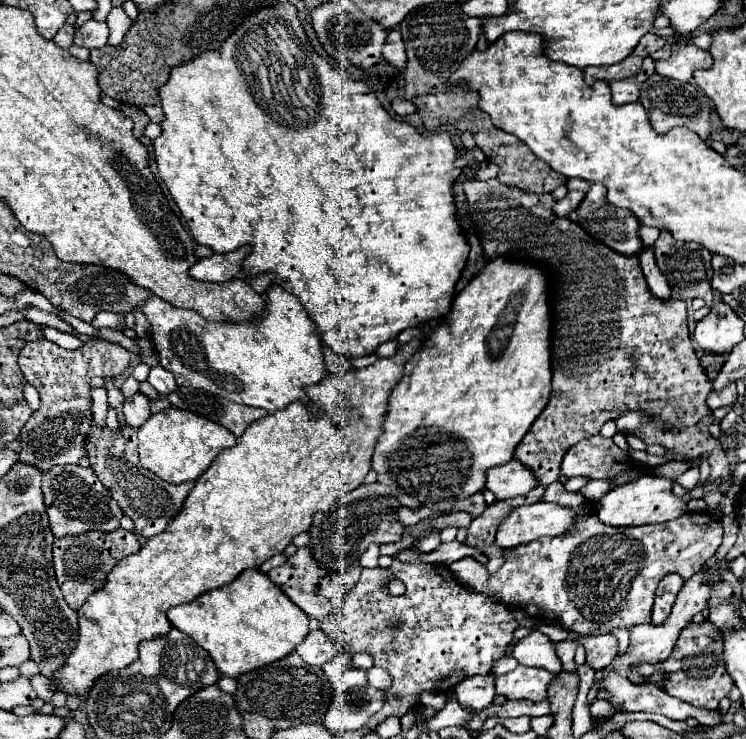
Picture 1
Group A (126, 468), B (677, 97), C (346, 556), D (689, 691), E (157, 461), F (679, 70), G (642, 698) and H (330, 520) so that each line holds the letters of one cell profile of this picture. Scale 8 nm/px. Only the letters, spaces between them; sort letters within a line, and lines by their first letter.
A
B
C H
D
E
F
G

